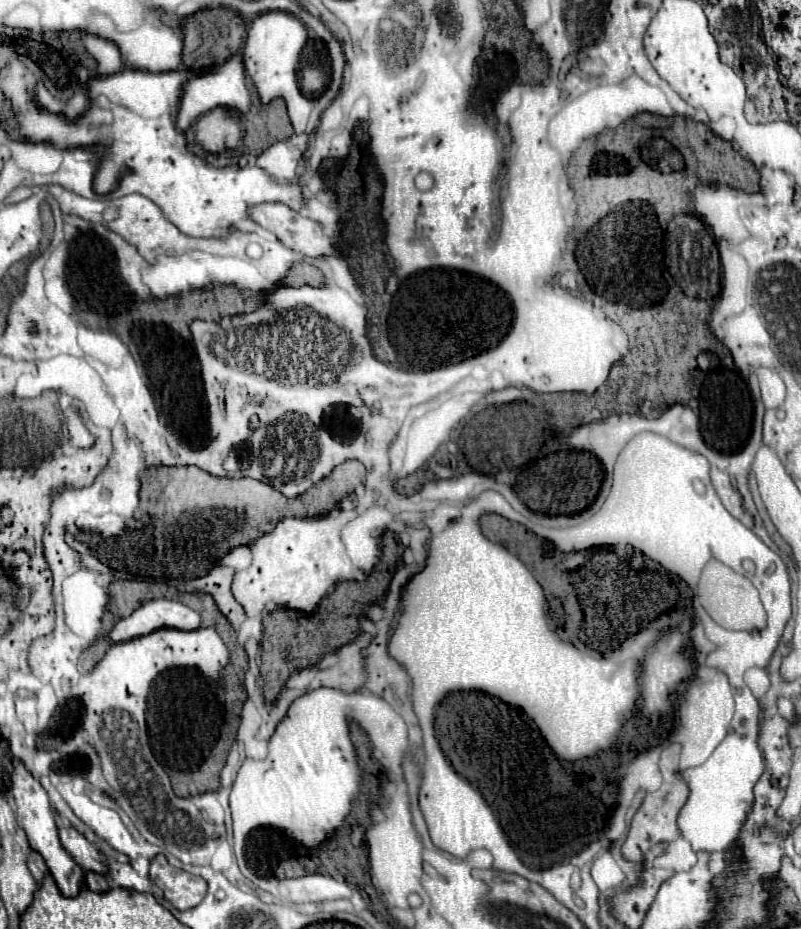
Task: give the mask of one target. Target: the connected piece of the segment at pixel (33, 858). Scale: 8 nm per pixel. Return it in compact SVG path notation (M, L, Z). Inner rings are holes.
M32 850L30 856L28 856L28 868L30 868L34 880L40 884L40 880L42 880L44 874L46 874L46 862L44 862L44 858L42 858L38 852L34 852L34 850Z

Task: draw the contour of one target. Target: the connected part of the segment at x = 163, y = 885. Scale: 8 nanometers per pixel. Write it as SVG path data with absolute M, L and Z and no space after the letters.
M162 854L150 860L150 880L164 892L164 898L176 910L190 910L198 906L208 890L204 878L170 866Z

